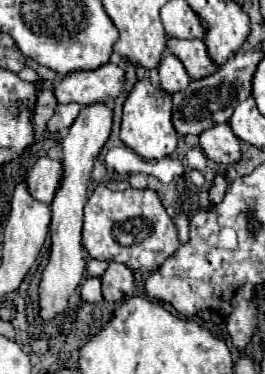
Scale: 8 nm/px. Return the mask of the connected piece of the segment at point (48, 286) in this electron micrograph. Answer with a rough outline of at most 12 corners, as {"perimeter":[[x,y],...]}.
{"perimeter":[[107,102],[81,110],[63,138],[51,204],[51,258],[39,316],[55,320],[85,272],[81,228]]}

